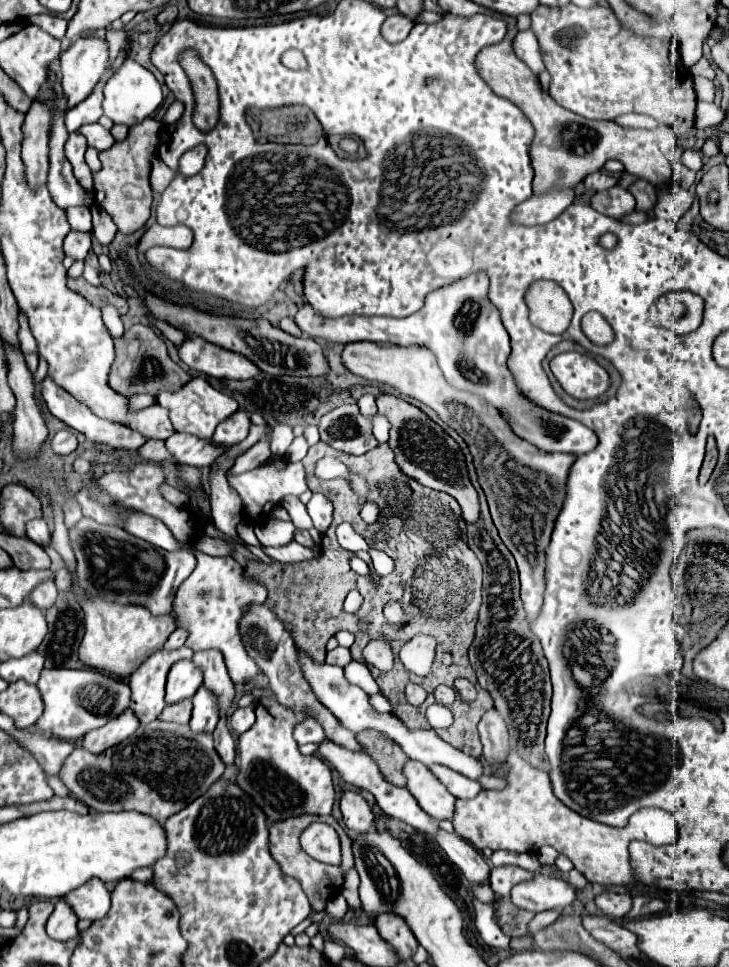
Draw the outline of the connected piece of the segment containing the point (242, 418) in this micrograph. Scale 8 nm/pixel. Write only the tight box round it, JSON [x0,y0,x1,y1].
[210,410,250,448]

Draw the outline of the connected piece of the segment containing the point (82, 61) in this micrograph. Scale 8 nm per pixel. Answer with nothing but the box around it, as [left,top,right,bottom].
[60,36,108,108]

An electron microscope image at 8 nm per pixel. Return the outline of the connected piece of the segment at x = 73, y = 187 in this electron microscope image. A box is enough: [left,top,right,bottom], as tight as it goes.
[48,116,86,210]

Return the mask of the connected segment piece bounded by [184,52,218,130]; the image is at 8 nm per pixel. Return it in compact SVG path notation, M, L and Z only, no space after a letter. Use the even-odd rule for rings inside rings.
M188 52L184 56L184 70L188 72L194 92L196 92L196 112L194 112L194 124L200 130L214 128L216 116L218 116L218 98L216 98L216 80L212 80L212 72Z

